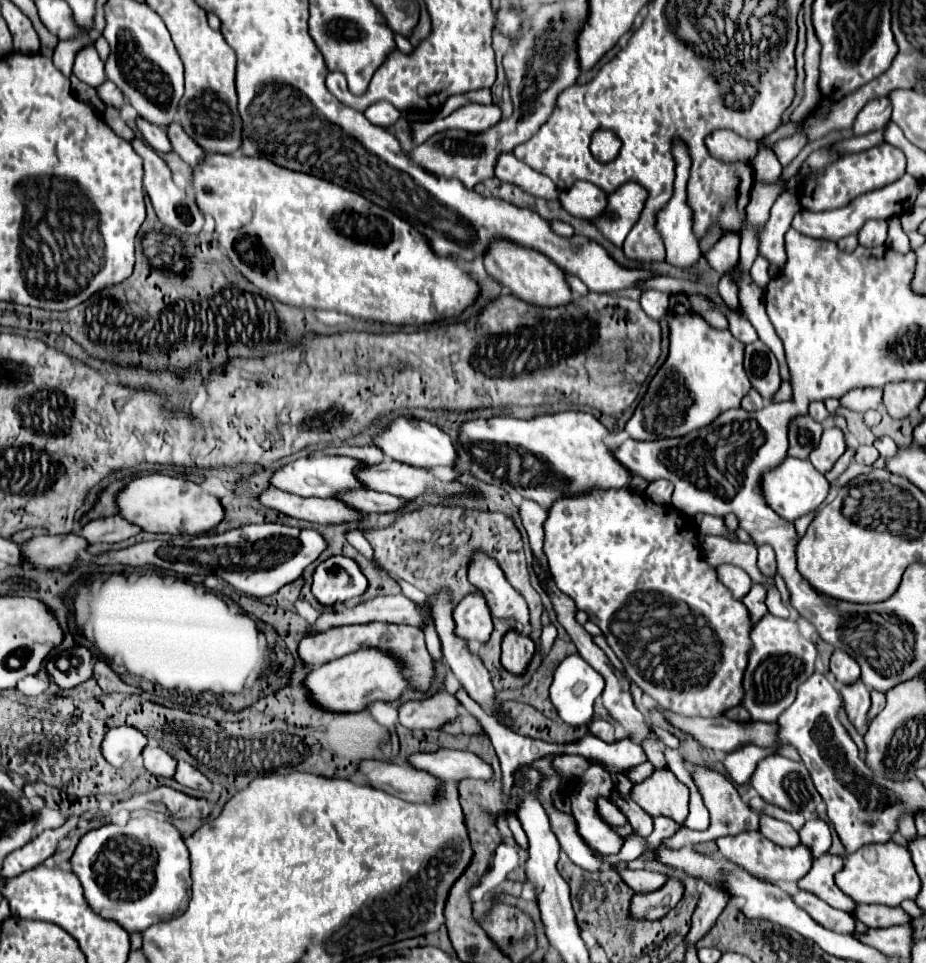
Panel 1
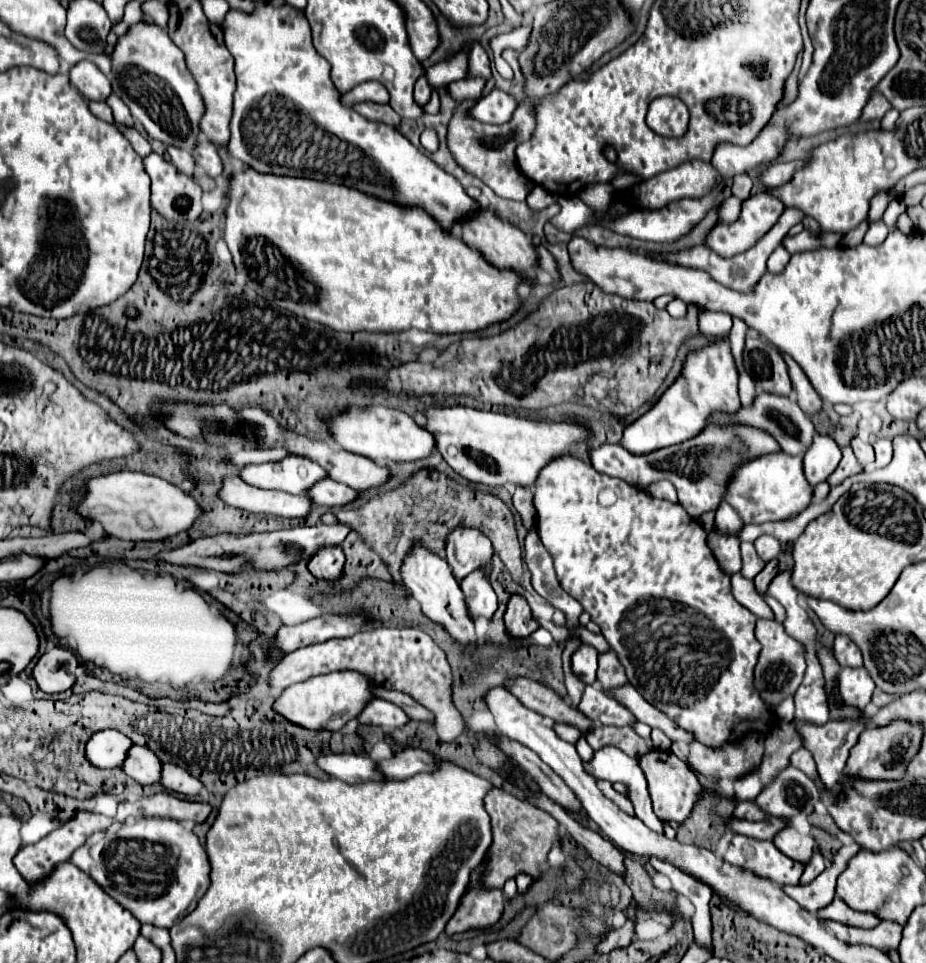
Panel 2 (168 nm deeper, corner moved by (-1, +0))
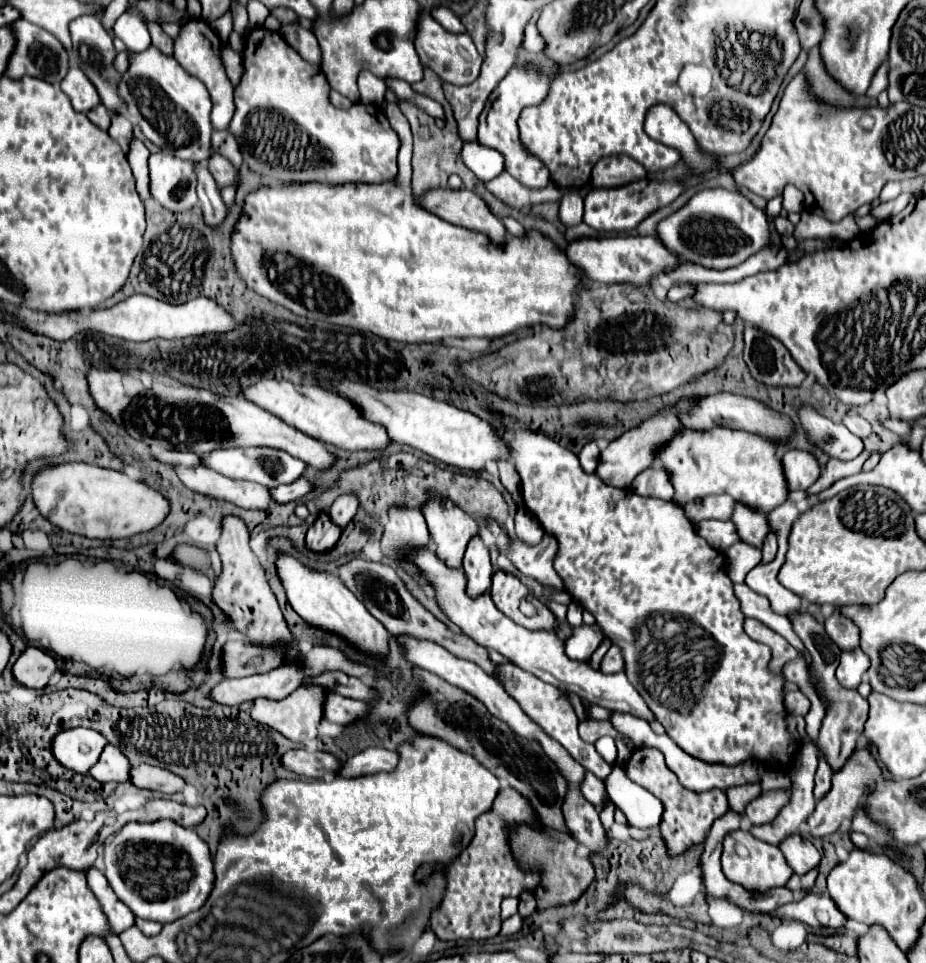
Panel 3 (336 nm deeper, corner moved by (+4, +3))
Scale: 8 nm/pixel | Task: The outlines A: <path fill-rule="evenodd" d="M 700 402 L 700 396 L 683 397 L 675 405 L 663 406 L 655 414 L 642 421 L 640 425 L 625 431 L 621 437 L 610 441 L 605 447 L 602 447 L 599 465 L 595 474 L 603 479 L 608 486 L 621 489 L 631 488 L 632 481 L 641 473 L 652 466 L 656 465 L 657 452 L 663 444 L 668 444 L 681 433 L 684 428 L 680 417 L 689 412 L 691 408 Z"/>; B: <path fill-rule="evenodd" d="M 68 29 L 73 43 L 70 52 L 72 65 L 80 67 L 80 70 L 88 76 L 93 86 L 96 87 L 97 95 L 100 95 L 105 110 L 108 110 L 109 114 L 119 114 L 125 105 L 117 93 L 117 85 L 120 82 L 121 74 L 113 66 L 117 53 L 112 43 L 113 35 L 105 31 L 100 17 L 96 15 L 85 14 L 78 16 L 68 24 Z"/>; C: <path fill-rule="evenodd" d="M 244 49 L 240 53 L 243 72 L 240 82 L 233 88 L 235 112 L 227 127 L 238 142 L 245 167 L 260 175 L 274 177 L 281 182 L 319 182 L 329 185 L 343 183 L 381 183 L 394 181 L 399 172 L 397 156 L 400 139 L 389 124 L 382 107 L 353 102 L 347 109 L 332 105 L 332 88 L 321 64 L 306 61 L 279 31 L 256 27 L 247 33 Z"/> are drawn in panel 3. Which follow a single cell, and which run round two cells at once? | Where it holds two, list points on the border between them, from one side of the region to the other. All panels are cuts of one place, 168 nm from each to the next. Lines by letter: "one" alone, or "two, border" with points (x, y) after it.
A: one
B: one
C: one

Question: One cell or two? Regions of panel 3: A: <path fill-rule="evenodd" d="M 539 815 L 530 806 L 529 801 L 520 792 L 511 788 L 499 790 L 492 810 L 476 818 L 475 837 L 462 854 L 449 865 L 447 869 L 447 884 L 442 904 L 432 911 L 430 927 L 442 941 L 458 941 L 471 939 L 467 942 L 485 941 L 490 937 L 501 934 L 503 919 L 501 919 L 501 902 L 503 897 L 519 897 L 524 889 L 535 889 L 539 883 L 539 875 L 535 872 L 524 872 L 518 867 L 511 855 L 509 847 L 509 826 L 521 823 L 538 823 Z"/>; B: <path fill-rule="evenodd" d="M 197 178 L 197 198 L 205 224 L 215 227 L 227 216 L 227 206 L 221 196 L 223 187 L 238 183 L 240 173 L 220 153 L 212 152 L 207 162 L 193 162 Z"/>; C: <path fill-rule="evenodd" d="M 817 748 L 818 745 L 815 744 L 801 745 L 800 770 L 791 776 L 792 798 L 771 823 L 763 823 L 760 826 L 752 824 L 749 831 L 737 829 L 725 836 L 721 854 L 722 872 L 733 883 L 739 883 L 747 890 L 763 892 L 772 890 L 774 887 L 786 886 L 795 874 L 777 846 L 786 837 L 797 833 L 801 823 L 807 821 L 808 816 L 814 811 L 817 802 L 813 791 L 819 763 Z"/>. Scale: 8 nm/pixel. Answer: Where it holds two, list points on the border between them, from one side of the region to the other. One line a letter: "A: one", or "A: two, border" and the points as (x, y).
A: one
B: two, border (206, 163), (207, 170), (220, 190)
C: two, border (748, 831), (761, 840), (777, 845)

